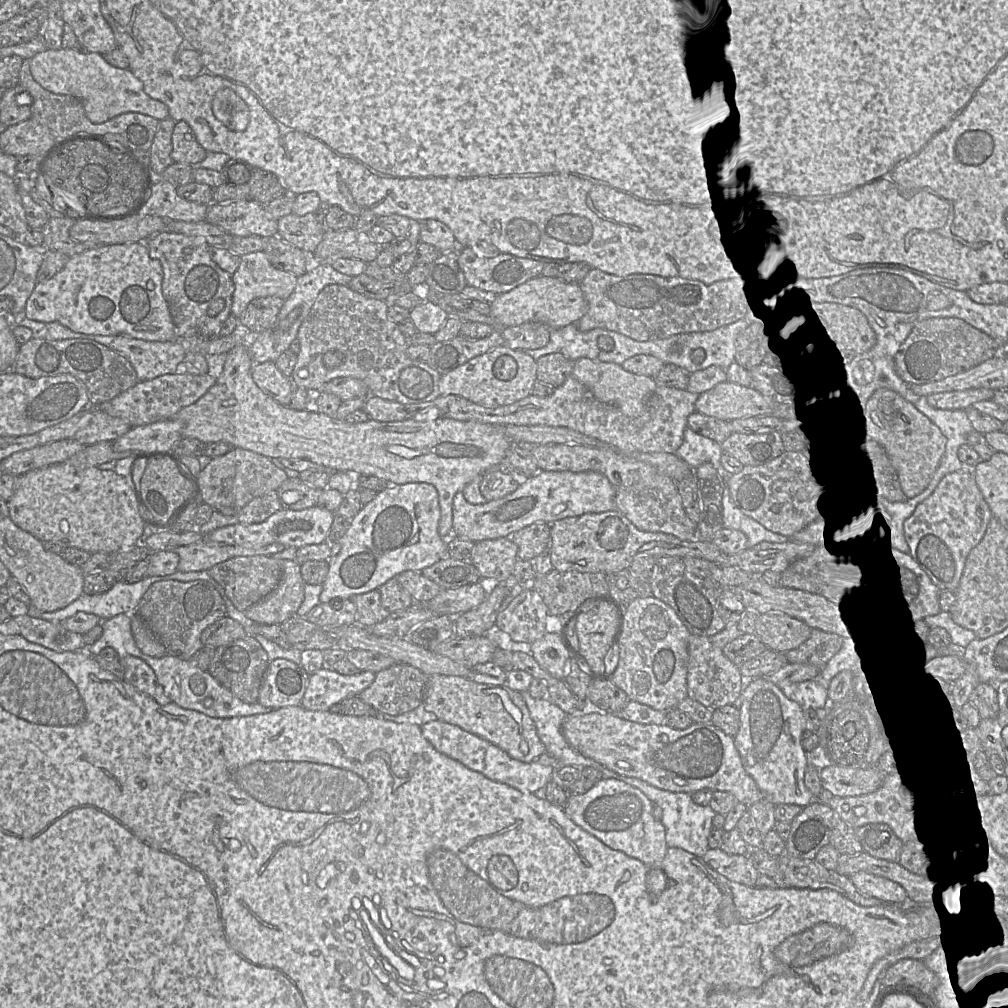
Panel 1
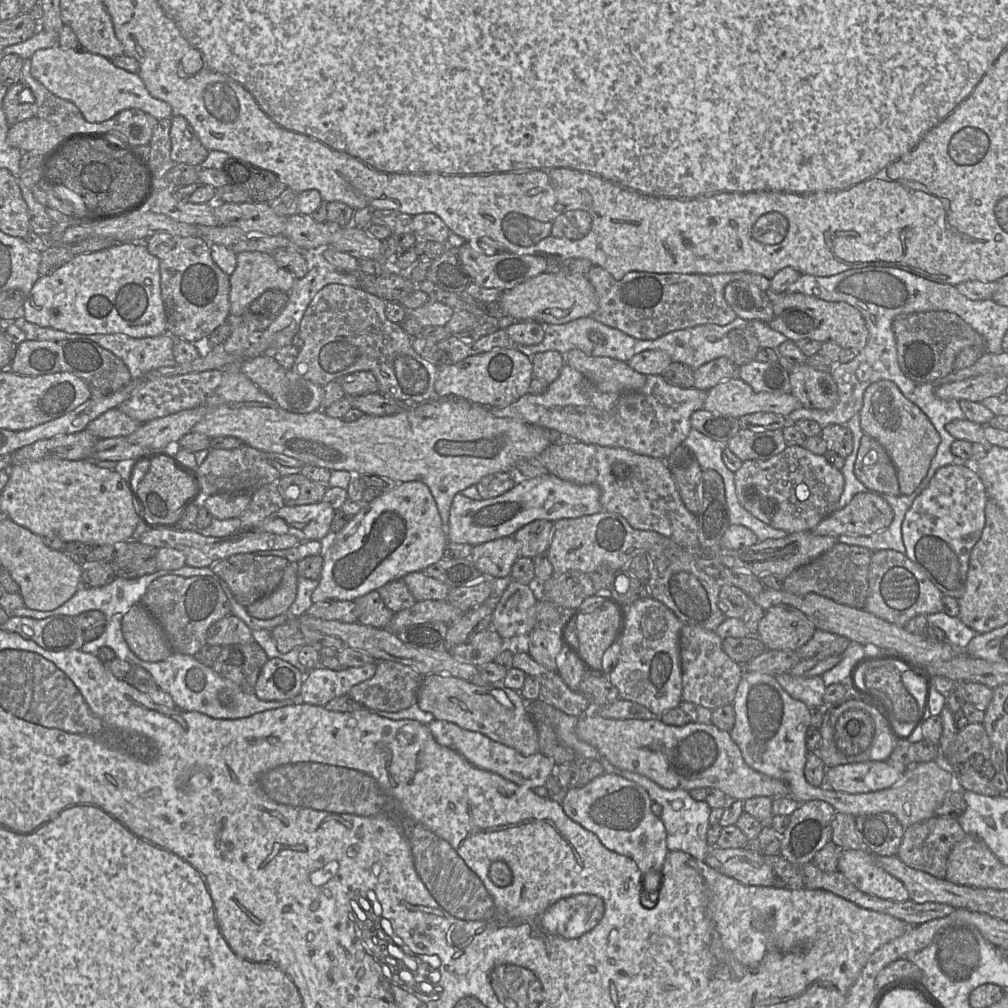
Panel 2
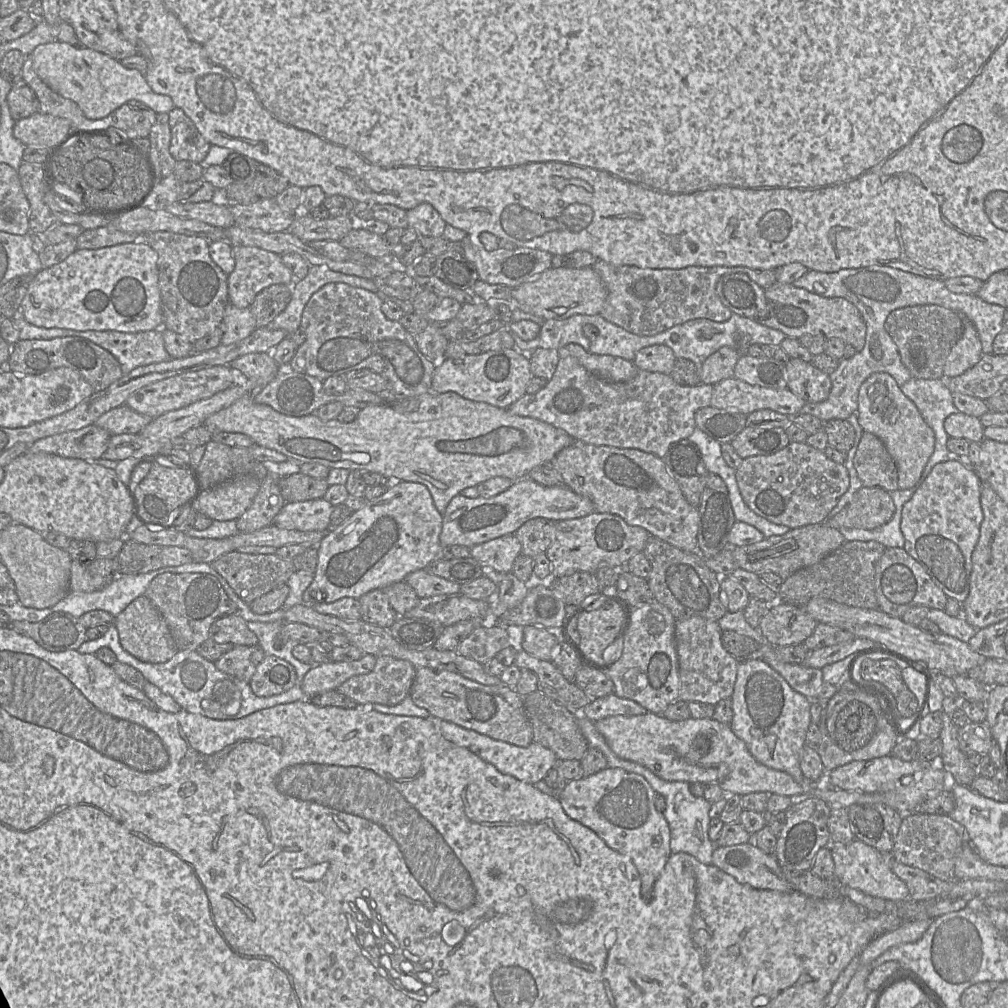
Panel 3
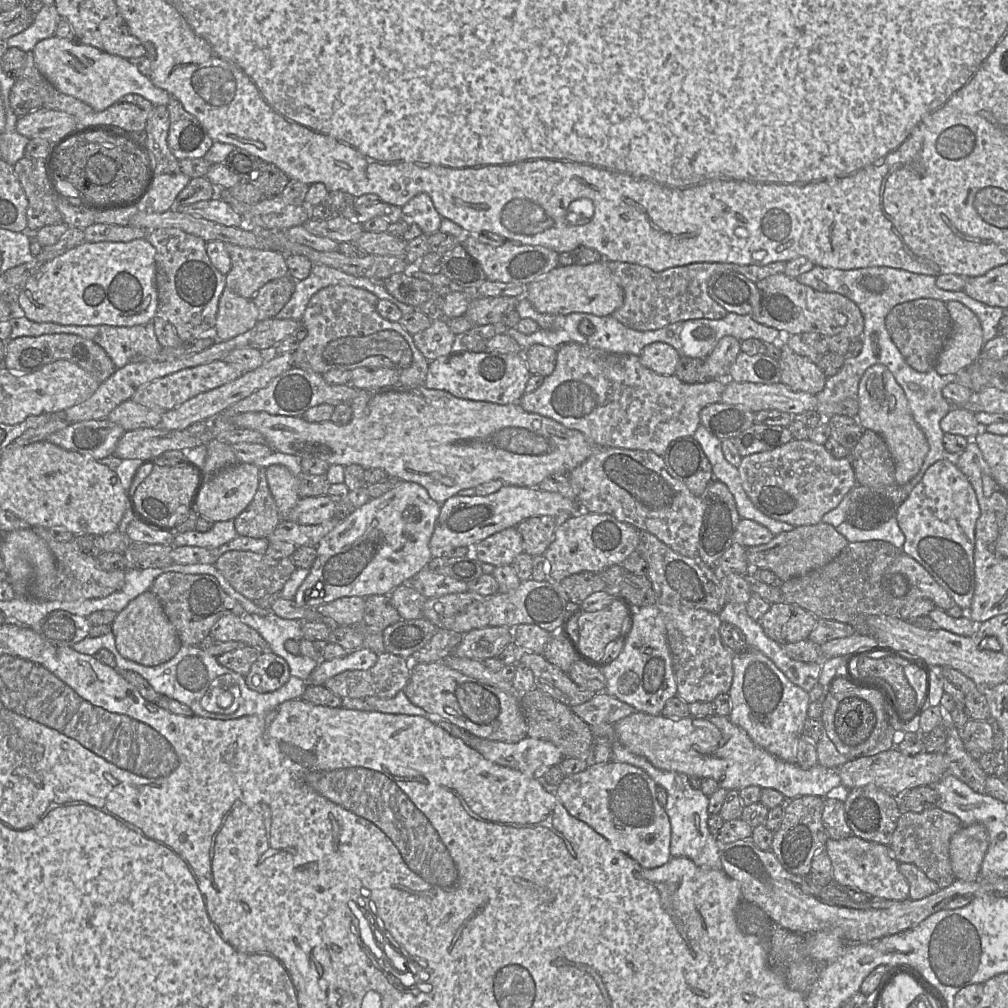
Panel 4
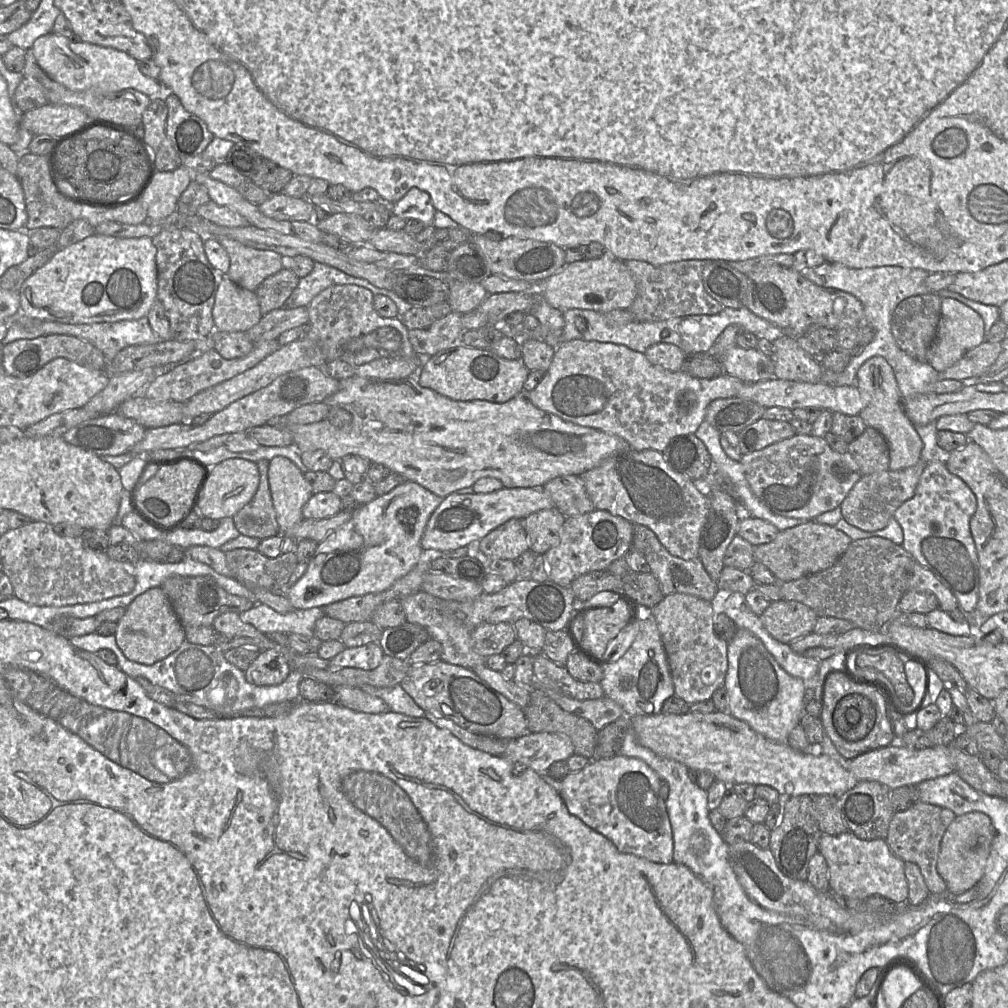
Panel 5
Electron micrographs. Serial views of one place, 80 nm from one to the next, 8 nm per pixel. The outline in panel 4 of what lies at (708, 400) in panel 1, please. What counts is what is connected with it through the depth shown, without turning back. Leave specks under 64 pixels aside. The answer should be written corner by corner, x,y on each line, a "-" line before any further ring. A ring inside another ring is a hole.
726,380
720,402
743,406
753,413
779,410
795,416
809,410
816,411
817,397
806,392
793,391
782,382
759,384

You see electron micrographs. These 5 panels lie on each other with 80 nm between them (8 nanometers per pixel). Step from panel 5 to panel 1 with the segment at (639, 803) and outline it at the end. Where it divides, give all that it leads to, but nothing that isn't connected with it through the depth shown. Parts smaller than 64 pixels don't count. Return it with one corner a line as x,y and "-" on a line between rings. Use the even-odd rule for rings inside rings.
601,778
587,792
571,795
566,815
608,847
636,858
648,867
657,868
668,846
665,827
652,814
653,802
638,788
616,778

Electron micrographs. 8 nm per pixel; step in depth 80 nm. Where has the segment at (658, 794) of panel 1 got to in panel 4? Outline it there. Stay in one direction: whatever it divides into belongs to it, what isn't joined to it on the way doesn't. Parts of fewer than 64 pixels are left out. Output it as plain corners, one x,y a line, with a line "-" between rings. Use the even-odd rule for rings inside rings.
600,724
590,727
594,737
605,737
610,741
613,753
612,761
628,763
643,769
658,786
662,786
667,791
668,799
665,810
671,824
671,857
686,857
691,859
699,867
721,870
721,844
711,834
708,827
710,815
708,812
709,797
701,789
695,789
691,786
690,776
682,772
659,769
646,758
630,752
619,741
613,724

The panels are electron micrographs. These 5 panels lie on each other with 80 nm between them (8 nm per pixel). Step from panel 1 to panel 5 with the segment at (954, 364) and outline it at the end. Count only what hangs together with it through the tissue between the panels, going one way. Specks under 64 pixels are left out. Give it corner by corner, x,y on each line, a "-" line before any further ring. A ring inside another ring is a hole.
937,293
911,296
894,309
891,331
898,347
915,361
927,362
927,351
934,341
941,317
941,297

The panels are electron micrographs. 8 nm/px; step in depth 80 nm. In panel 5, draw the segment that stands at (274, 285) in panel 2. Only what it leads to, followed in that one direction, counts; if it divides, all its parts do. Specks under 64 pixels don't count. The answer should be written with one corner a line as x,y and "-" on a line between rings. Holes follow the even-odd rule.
217,237
216,239
229,256
229,268
224,276
242,288
255,291
265,278
287,265
287,260
275,251
256,249
227,237

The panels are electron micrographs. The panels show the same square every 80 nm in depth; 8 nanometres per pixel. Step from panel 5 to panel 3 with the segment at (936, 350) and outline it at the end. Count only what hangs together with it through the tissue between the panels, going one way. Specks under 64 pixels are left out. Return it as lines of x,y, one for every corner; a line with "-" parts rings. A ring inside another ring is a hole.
962,316
963,333
951,349
944,365
944,379
958,376
976,365
983,356
982,343
972,321

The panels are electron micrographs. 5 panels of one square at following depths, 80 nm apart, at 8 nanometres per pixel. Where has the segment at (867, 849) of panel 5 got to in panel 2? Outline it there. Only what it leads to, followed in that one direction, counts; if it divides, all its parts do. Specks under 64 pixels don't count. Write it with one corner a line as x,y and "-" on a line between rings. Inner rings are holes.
866,849
841,850
837,870
865,894
899,902
909,900
904,884
879,867
874,855

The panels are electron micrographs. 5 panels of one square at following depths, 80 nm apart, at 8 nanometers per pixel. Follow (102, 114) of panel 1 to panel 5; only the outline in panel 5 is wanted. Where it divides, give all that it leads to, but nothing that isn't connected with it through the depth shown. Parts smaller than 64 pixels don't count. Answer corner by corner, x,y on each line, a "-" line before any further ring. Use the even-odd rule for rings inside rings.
51,32
38,37
33,43
32,50
38,65
50,78
73,91
112,93
132,88
149,96
150,100
166,100
169,93
172,93
159,80
144,75
139,69
139,61
115,48

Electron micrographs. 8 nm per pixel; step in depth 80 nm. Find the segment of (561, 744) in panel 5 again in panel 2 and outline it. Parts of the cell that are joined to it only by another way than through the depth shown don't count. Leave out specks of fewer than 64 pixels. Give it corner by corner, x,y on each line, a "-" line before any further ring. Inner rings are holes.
434,719
428,724
428,728
437,743
456,751
473,766
498,774
509,781
530,789
545,785
548,777
555,772
557,766
552,758
539,751
524,756
515,749
496,742
480,732
462,729
448,721

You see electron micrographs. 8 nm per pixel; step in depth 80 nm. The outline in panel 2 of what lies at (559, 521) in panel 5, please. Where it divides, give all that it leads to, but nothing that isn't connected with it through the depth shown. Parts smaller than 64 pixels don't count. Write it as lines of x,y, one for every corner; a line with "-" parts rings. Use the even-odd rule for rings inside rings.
535,520
520,528
513,535
519,544
519,555
534,558
546,552
553,531
553,523
547,520

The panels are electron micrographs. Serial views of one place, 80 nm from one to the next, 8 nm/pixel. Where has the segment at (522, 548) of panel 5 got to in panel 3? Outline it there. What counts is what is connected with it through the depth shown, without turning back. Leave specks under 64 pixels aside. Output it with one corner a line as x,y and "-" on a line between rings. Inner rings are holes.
508,534
473,546
470,556
481,567
490,566
506,574
512,571
514,561
520,554
520,541
514,534

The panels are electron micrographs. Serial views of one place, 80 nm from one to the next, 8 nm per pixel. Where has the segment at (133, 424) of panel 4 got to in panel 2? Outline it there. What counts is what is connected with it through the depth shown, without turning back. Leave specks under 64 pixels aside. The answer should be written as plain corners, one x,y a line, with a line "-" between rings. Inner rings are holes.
119,408
110,409
91,421
86,430
96,438
128,437
142,424
123,413

